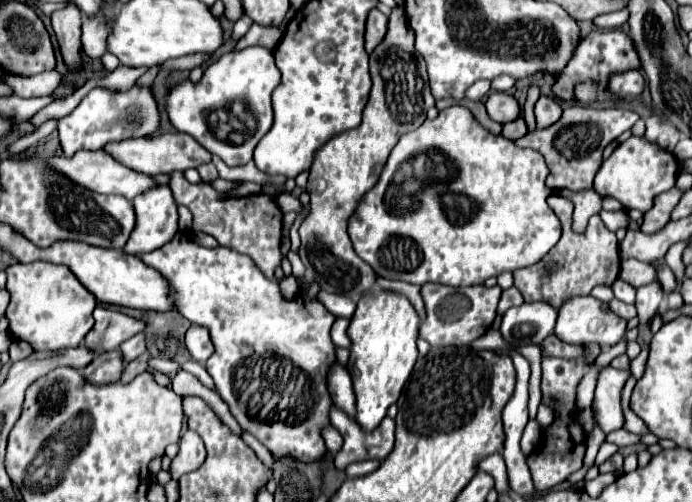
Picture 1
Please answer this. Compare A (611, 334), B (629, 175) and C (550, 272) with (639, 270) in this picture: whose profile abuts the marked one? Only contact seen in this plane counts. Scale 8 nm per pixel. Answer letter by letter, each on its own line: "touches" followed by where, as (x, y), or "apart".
A: apart
B: apart
C: touches (619, 268)

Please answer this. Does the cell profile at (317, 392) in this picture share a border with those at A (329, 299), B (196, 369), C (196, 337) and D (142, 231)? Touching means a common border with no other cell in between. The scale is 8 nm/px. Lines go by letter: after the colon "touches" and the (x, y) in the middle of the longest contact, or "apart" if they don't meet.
A: touches (324, 305)
B: touches (210, 376)
C: touches (209, 337)
D: touches (160, 247)

